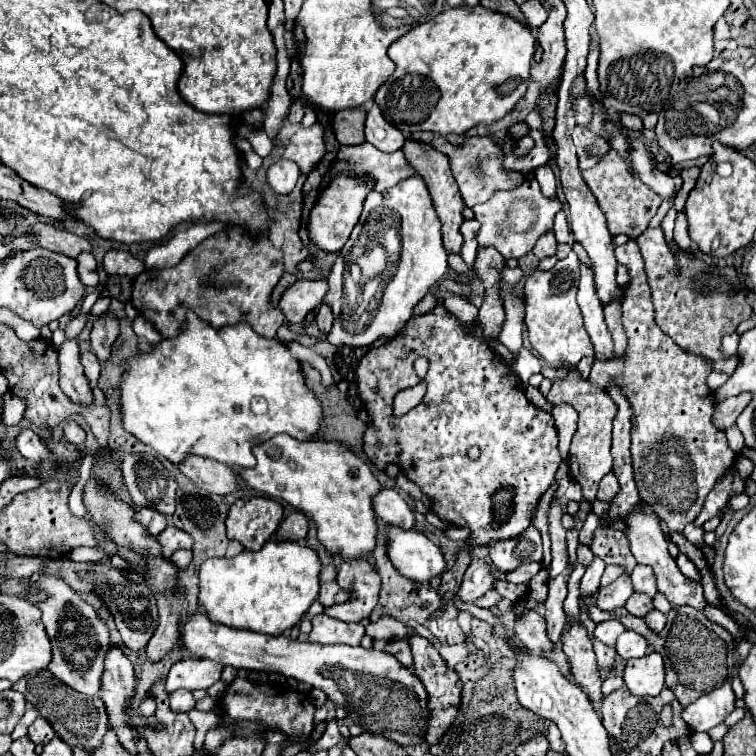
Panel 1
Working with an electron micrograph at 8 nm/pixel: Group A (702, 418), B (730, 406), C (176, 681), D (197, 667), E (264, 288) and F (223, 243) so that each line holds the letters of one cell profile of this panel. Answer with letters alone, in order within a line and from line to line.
A
B
C D
E F

